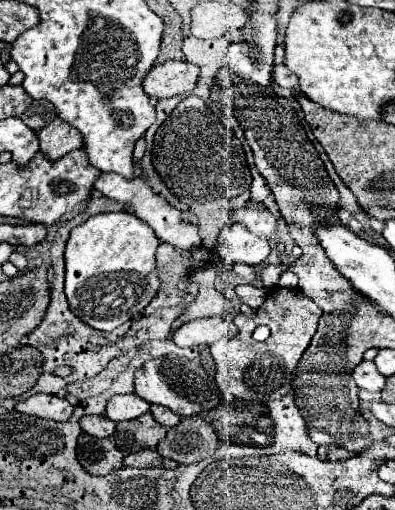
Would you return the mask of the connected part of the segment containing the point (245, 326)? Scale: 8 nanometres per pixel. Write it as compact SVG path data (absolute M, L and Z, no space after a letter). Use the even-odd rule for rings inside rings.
M274 288L270 290L264 304L258 308L256 318L248 318L244 314L238 314L234 318L234 324L238 326L238 336L230 340L220 340L212 344L210 352L214 356L216 367L215 380L220 386L222 400L225 404L236 398L248 400L248 402L262 402L268 404L270 400L280 400L288 392L292 392L292 378L294 370L306 352L320 318L322 310L318 304L302 294L302 290L286 290L286 288ZM256 326L268 326L270 338L264 342L256 342L252 338L252 332Z

